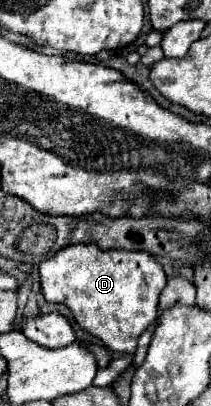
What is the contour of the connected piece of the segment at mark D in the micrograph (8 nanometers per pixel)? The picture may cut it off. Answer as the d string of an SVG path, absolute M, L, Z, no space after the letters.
M69 245L43 261L39 273L45 301L65 303L85 331L119 353L135 353L139 335L157 321L159 293L167 283L165 271L153 255L145 251L99 249L97 245Z

